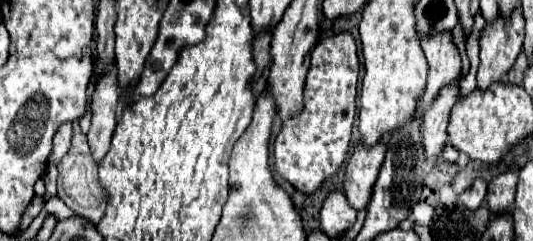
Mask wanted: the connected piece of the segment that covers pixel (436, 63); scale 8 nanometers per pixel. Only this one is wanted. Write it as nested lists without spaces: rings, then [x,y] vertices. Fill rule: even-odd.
[[[449,33],[425,37],[421,41],[421,47],[429,63],[429,81],[421,103],[431,105],[443,87],[457,85],[457,81],[461,79],[461,59],[455,45],[451,43]]]

